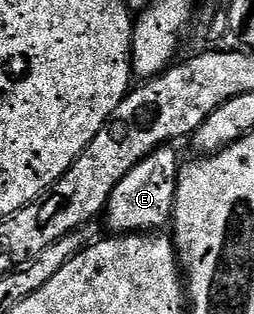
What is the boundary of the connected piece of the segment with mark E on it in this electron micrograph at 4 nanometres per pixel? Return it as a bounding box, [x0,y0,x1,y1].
[107,145,183,235]

